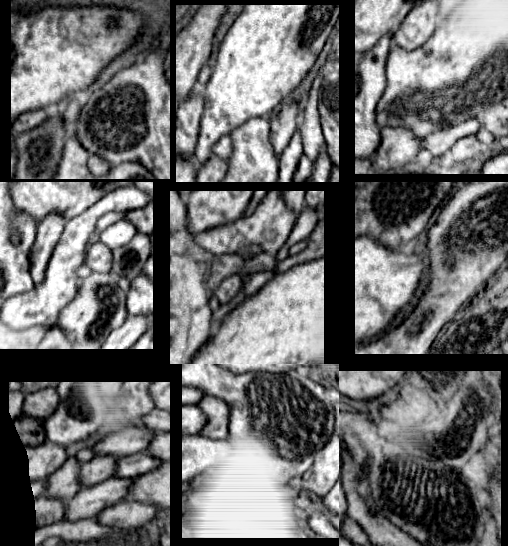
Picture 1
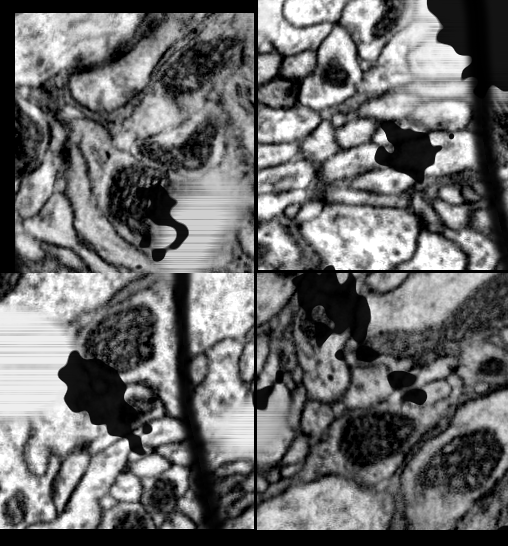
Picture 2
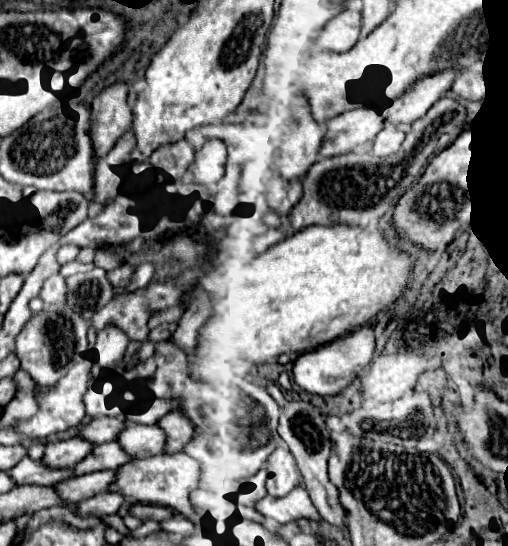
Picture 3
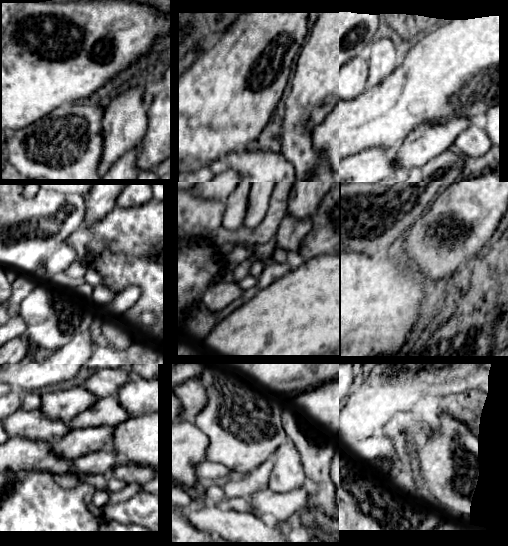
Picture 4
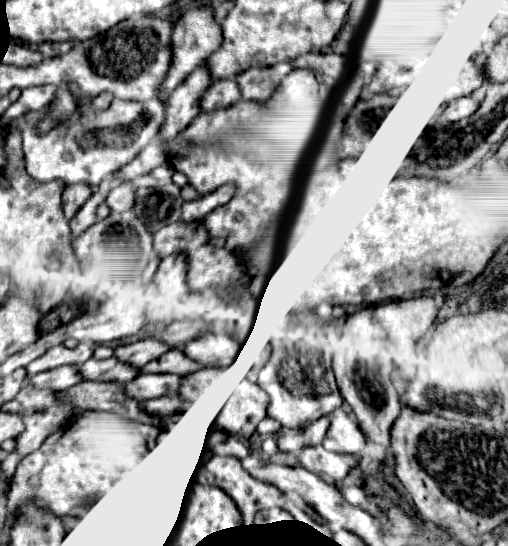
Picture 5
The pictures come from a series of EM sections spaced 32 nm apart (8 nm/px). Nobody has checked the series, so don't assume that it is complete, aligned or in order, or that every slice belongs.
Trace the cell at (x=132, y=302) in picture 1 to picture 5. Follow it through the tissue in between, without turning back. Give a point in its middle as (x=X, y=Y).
(x=170, y=277)

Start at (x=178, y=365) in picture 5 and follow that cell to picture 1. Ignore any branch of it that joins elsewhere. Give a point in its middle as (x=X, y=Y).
(x=128, y=467)

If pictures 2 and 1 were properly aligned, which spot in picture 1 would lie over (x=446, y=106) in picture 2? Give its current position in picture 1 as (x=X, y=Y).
(x=186, y=412)

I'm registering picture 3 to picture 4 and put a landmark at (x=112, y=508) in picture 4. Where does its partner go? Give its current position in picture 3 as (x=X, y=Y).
(x=128, y=545)

